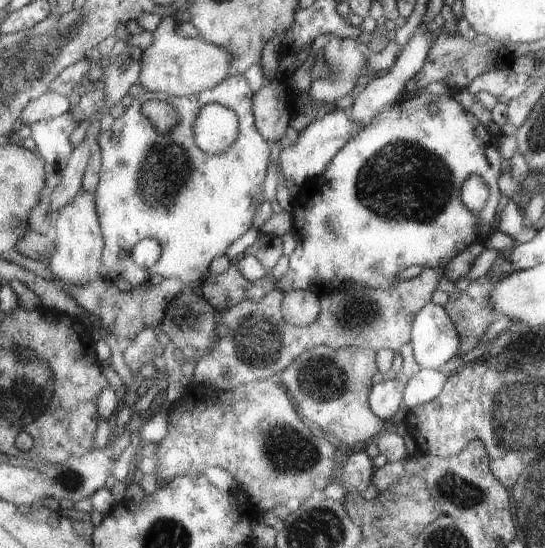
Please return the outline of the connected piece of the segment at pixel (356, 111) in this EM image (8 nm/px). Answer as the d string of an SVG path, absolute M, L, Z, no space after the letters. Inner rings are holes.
M422 20L415 26L413 35L408 38L408 42L404 44L399 55L396 57L393 66L382 72L380 76L372 79L362 92L361 102L358 103L346 103L345 106L347 117L355 123L362 123L369 121L379 110L379 105L387 105L396 101L399 98L401 90L403 90L404 84L411 77L414 77L415 73L418 73L422 65L427 62L427 52L432 44L432 41L436 37L436 31L433 29L432 22L427 23Z

